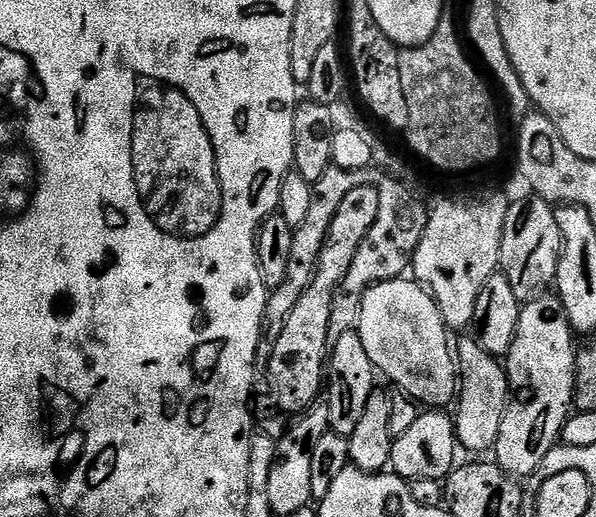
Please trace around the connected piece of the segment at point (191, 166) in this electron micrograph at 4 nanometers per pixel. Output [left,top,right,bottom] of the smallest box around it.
[127,70,221,239]

